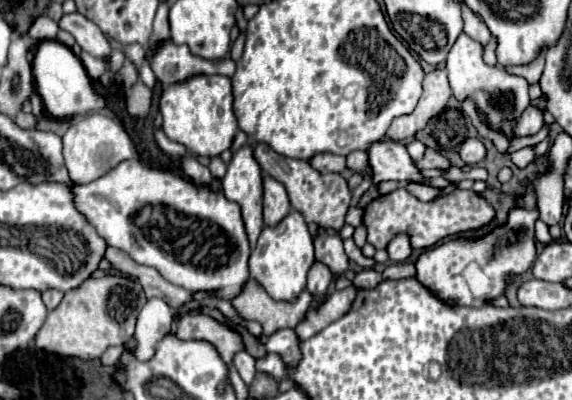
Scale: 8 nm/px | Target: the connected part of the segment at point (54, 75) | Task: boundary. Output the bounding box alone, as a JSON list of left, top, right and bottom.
[32,41,104,119]

